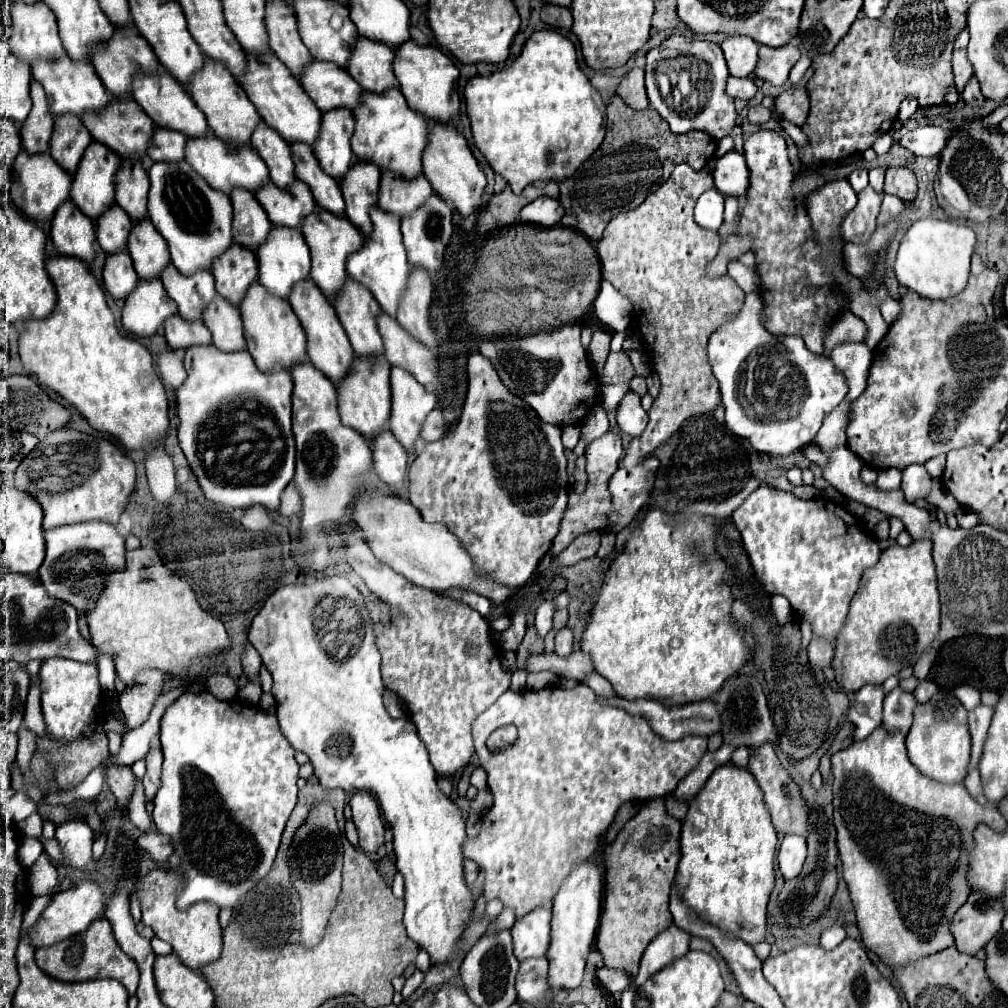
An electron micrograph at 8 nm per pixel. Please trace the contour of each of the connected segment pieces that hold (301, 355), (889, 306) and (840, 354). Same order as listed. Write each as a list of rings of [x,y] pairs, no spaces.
[[[255,283],[249,287],[249,293],[241,303],[239,311],[245,327],[247,351],[253,357],[259,371],[271,373],[277,365],[291,371],[293,365],[303,363],[307,359],[307,335],[287,301],[269,297],[269,293],[259,283]]]
[[[889,297],[879,303],[879,309],[887,324],[893,323],[900,312],[899,301]]]
[[[841,343],[827,355],[839,373],[845,373],[849,399],[857,399],[867,385],[867,373],[873,361],[873,353],[863,343]]]

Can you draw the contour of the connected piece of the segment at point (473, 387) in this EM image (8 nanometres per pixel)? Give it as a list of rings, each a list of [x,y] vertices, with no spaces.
[[[473,353],[469,357],[469,363],[467,363],[467,377],[469,377],[469,387],[467,387],[467,399],[465,399],[465,405],[463,405],[463,413],[461,413],[461,419],[457,423],[457,427],[445,435],[443,439],[439,441],[433,441],[433,443],[425,443],[423,451],[417,455],[417,459],[411,463],[409,467],[409,479],[411,479],[411,485],[409,485],[409,501],[417,507],[417,511],[421,513],[423,521],[427,523],[443,523],[453,535],[457,535],[461,539],[461,543],[465,545],[465,549],[471,553],[475,565],[483,571],[483,573],[489,573],[493,575],[497,581],[509,585],[509,587],[523,587],[531,575],[535,573],[539,561],[543,559],[543,555],[551,549],[551,543],[557,535],[557,529],[559,529],[559,523],[561,523],[561,517],[565,515],[565,509],[567,509],[567,457],[565,457],[565,449],[563,449],[563,443],[561,443],[561,429],[557,425],[549,425],[549,423],[543,423],[537,413],[519,397],[511,395],[505,385],[501,383],[499,375],[495,373],[493,365],[481,357],[479,353]]]

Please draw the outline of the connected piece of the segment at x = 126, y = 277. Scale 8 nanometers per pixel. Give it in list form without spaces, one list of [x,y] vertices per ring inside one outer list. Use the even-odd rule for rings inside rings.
[[[117,253],[107,257],[103,269],[103,285],[113,299],[127,299],[137,287],[137,273],[133,269],[133,261],[129,253]]]

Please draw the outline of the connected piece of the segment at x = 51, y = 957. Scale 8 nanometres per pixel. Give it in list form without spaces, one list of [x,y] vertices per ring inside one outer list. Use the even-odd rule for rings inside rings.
[[[107,919],[93,921],[93,925],[81,935],[73,935],[49,947],[39,947],[35,951],[35,959],[37,959],[37,965],[49,977],[59,979],[59,981],[89,981],[89,979],[109,977],[109,979],[119,981],[129,991],[129,995],[135,995],[137,985],[139,985],[139,969],[135,961],[121,951]]]

